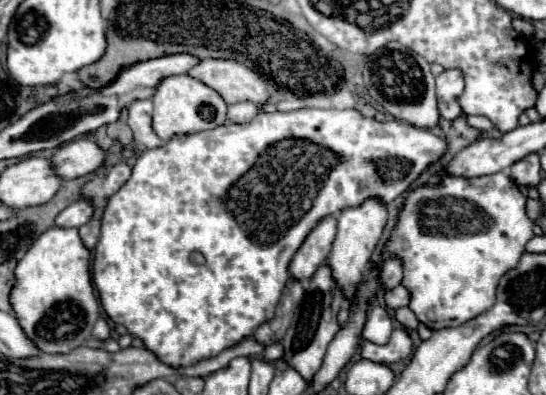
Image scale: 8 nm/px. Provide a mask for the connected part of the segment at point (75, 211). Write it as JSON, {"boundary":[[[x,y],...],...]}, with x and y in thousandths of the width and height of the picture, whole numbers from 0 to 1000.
{"boundary":[[[158,499],[136,509],[128,524],[121,524],[106,549],[103,570],[110,575],[150,575],[172,549],[172,514]]]}

